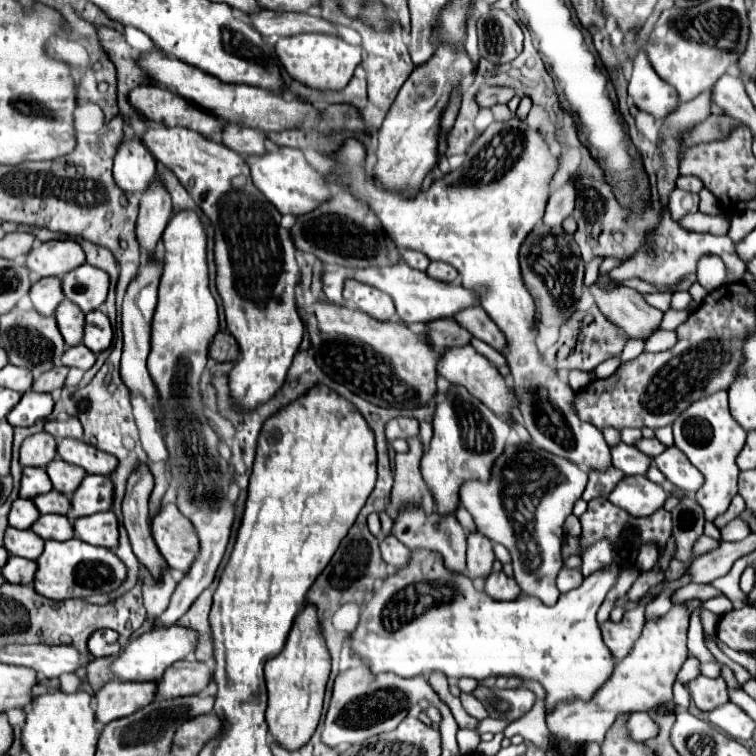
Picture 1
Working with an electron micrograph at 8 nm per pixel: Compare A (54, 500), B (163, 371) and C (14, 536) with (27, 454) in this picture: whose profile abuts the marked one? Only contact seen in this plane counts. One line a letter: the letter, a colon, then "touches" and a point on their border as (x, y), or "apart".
A: apart
B: apart
C: apart

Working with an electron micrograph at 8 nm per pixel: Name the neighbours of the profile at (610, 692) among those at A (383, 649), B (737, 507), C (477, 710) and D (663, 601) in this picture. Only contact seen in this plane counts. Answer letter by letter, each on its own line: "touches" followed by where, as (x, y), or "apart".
A: touches (579, 697)
B: apart
C: apart
D: touches (661, 615)

